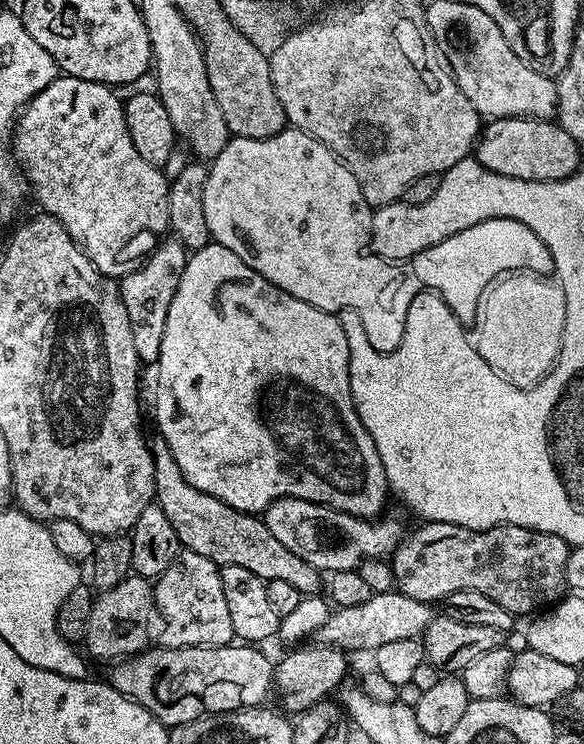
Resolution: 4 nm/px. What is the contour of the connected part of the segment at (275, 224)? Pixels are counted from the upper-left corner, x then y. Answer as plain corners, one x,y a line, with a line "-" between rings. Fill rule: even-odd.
285,127
283,132
274,134
270,138
242,138
232,136
228,145
217,156
211,157
206,190
202,198
202,210
206,210
206,226
209,237
215,243
226,246
226,250
234,250
250,270
262,274
262,278
269,280
278,290
286,290
286,294
294,294
294,298
302,298
302,302
310,302
310,306
318,306
318,310
341,313
345,310
356,312
362,318
362,326
366,330
366,338
370,346
379,352
393,352
402,342
402,334
406,330
406,314
417,303
416,295
422,292
418,282
418,274
414,274
411,263
388,260
384,256
377,256
372,250
372,214
373,205
366,202
362,194
362,186
358,186
358,178
338,159
331,150
320,140
314,139
300,128

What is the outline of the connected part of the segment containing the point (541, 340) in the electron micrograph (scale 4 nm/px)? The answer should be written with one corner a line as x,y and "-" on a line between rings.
525,268
494,274
479,294
478,309
469,329
469,340
486,366
490,366
506,382
519,388
532,388
556,365
566,322
566,298
555,279

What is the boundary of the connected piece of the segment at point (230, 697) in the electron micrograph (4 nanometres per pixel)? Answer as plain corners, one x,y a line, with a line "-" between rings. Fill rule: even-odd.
244,642
217,648
149,646
136,656
115,661
106,680
118,694
141,704
161,724
188,724
199,716
255,708
267,701
264,699
274,688
274,664
256,648

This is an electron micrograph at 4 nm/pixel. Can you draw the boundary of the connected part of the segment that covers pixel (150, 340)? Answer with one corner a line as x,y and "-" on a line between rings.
161,239
140,267
128,272
119,281
122,302
126,306
126,318
130,318
130,334
134,334
134,350
138,350
141,362
155,362
160,359
166,314
170,312
170,302
174,300
178,282
188,265
189,255
189,249
184,247
181,240

